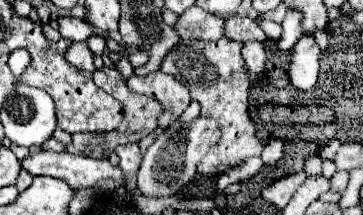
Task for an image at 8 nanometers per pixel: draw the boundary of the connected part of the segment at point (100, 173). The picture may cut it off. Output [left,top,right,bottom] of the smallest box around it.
[21,150,125,190]

